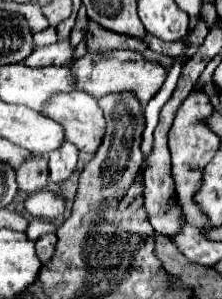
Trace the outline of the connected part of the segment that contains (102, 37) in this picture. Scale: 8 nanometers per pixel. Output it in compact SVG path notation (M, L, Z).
M89 21L87 49L97 51L97 53L107 53L107 51L113 51L113 49L131 49L131 51L143 53L147 49L147 45L143 41L139 41L139 39L131 39L127 35L113 33L113 31L103 29L101 25Z

